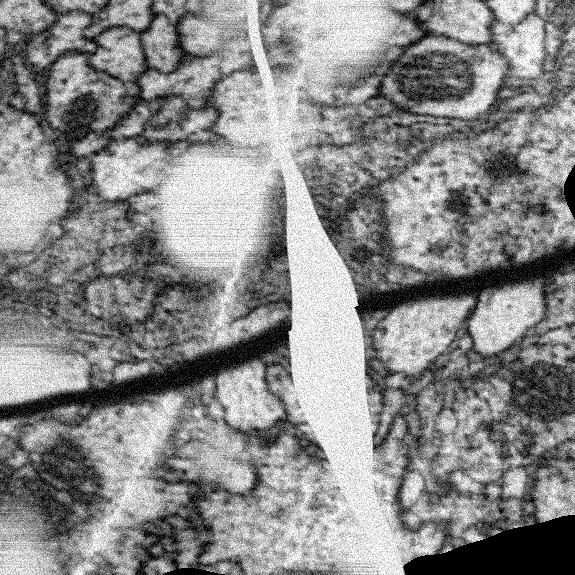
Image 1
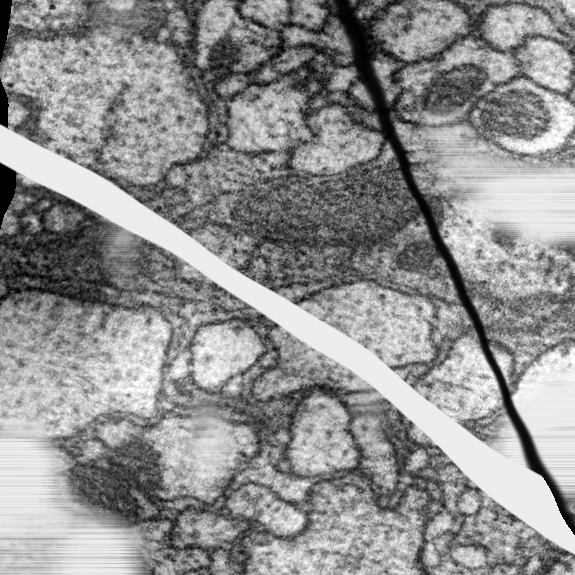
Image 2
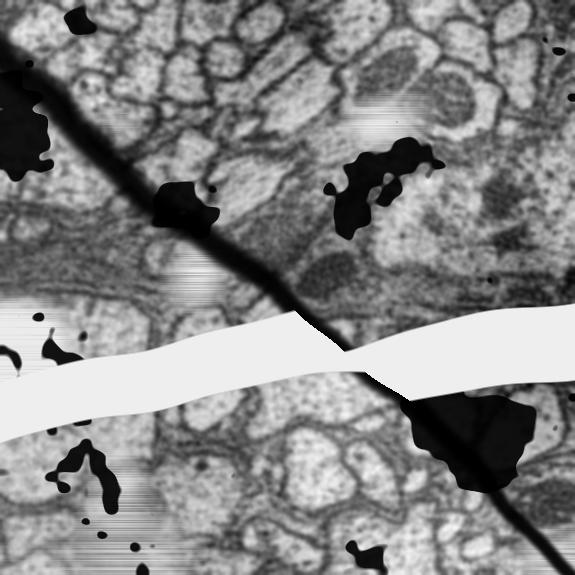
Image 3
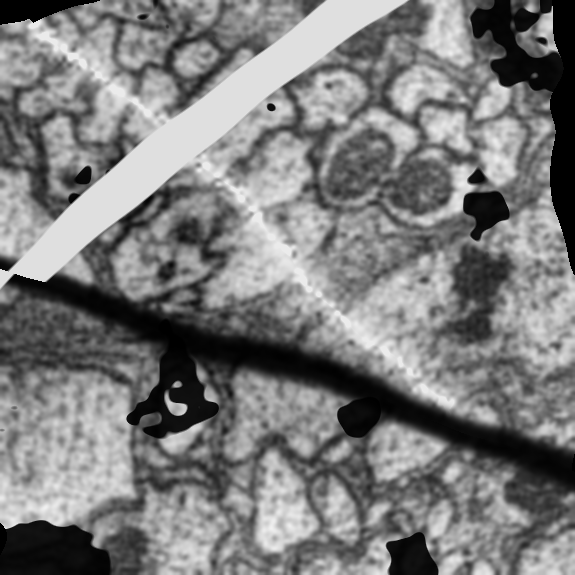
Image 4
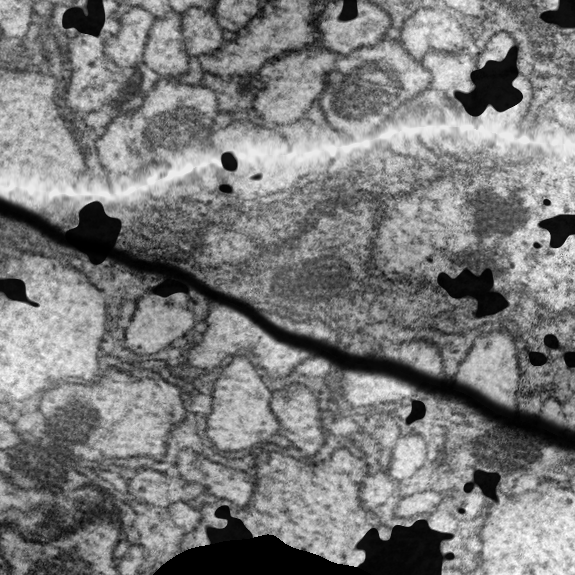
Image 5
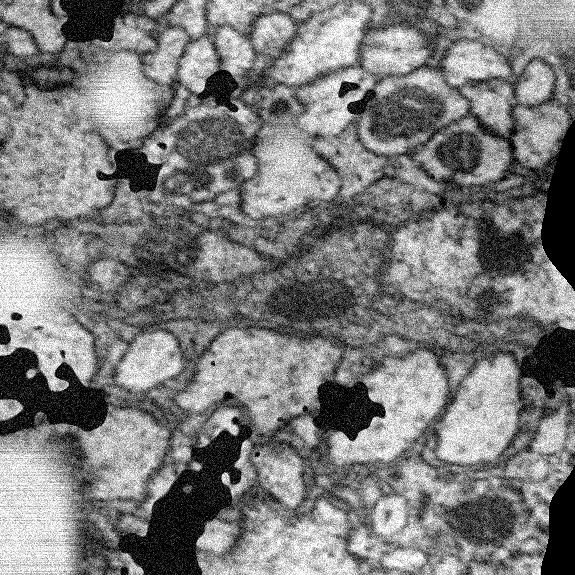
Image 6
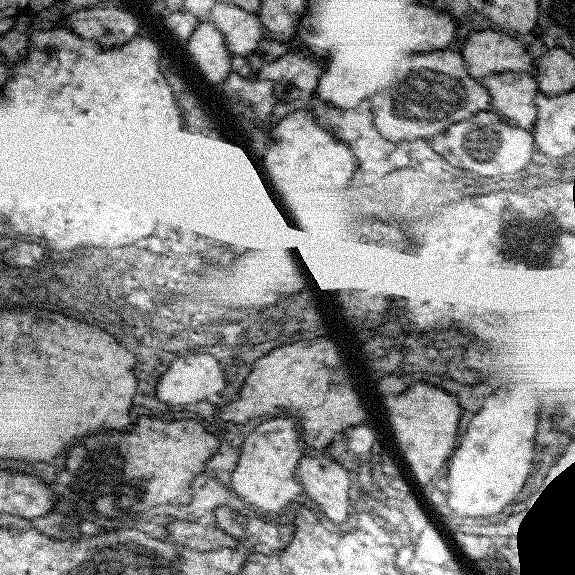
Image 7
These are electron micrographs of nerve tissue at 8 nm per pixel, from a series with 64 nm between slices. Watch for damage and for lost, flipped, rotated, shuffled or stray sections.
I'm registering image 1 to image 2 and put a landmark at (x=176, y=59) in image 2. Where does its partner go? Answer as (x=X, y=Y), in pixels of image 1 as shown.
(x=36, y=122)

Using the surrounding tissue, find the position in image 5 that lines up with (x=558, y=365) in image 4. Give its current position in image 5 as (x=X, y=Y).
(x=564, y=309)

